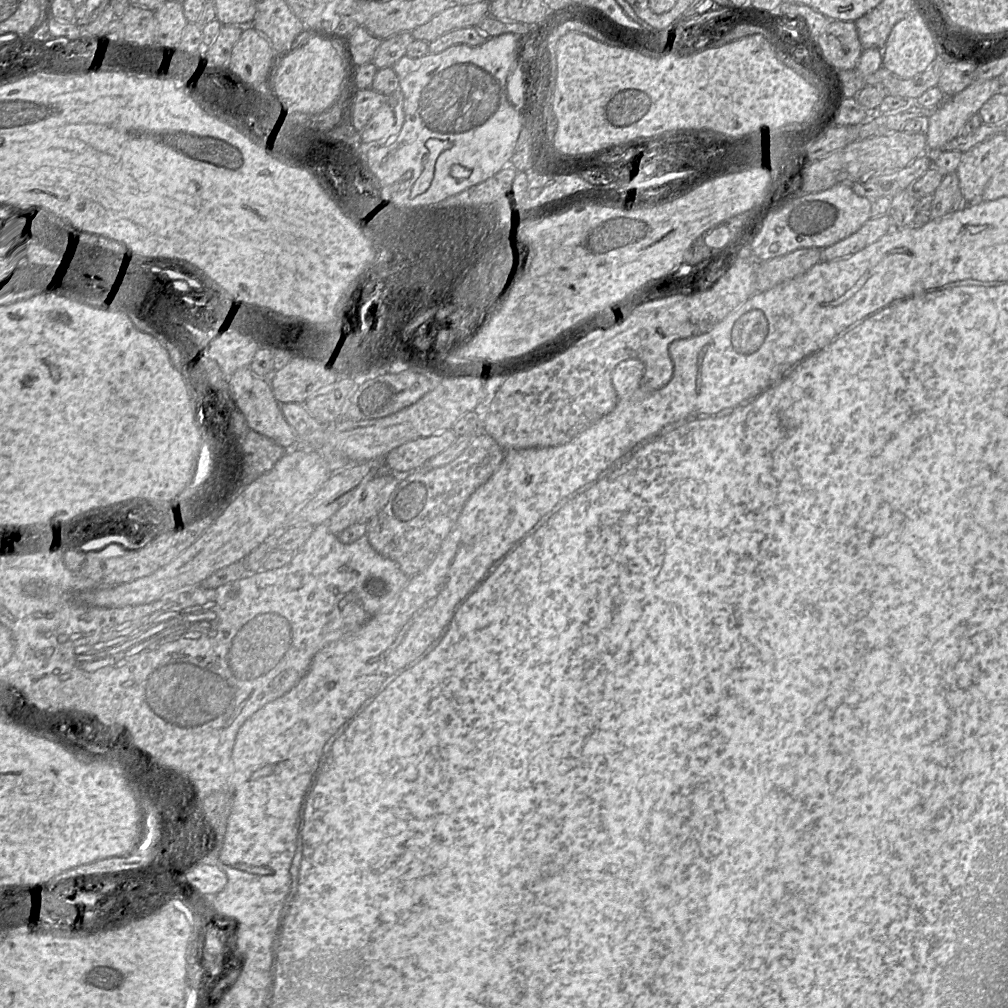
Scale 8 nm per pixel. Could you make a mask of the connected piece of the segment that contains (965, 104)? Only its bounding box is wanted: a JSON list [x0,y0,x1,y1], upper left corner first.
[926,78,1000,151]

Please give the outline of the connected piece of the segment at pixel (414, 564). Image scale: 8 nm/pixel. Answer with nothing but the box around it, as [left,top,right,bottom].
[366,433,504,576]

